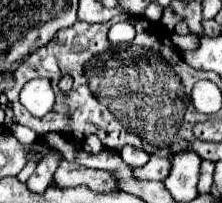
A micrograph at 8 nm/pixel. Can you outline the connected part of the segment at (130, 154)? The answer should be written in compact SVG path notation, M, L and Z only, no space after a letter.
M130 145L122 147L122 149L120 149L120 155L122 155L122 159L124 159L132 169L134 169L134 167L142 167L142 165L146 165L146 161L148 161L148 153L146 153L146 151L136 149L136 147L130 147Z

